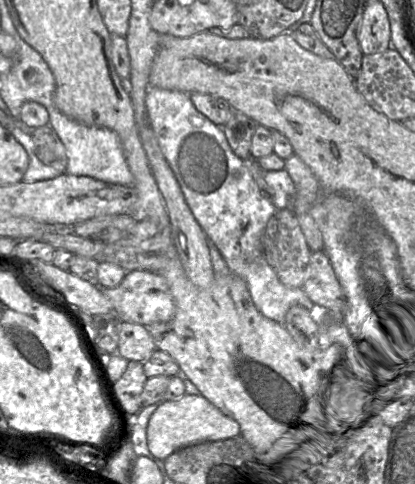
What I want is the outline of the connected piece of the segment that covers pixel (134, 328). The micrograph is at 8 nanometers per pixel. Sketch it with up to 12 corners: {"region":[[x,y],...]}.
{"region":[[122,321],[117,353],[146,361],[156,349],[142,324]]}

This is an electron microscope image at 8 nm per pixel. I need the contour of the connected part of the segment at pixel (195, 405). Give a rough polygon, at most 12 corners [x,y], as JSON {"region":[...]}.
{"region":[[203,395],[162,401],[147,445],[165,460],[240,435]]}

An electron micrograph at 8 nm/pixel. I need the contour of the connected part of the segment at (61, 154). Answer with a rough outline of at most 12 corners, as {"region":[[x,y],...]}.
{"region":[[50,125],[31,130],[38,159],[66,173],[66,150]]}

